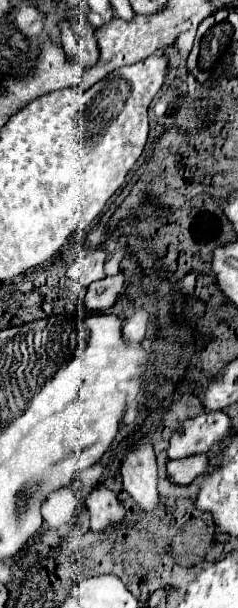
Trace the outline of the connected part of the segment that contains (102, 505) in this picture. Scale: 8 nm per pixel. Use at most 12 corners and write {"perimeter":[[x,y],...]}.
{"perimeter":[[105,487],[85,499],[91,531],[121,523],[117,495]]}

